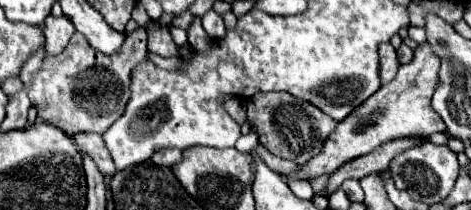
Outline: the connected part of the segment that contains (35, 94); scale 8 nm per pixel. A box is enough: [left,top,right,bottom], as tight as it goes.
[29,27,147,135]

